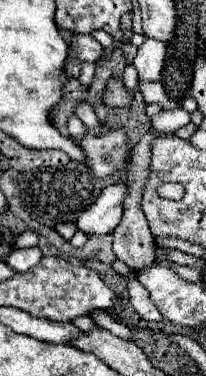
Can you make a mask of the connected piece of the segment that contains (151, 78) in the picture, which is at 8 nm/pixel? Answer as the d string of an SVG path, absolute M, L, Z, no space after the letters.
M146 38L144 44L138 50L138 56L134 58L134 66L138 70L138 82L158 82L162 64L164 64L164 52L166 46L158 40Z

